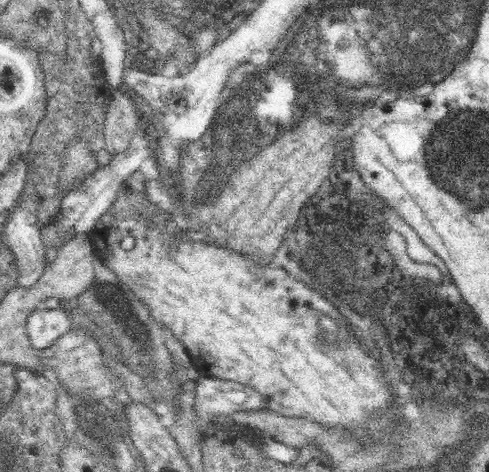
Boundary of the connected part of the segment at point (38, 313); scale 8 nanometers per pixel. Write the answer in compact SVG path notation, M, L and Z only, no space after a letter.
M39 306L29 314L26 322L29 341L31 341L33 348L39 350L39 352L51 346L57 338L63 336L72 328L71 318L60 307L47 309Z

